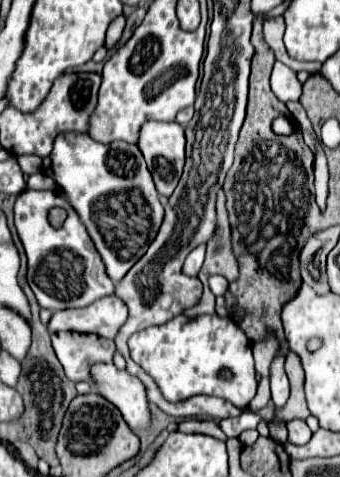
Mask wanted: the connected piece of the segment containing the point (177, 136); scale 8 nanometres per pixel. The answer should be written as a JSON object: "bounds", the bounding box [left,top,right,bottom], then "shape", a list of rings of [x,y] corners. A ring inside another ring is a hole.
{"bounds":[138,121,184,197],"shape":[[[146,121],[140,127],[138,149],[142,151],[148,171],[160,195],[170,197],[184,167],[184,127],[176,121]]]}

